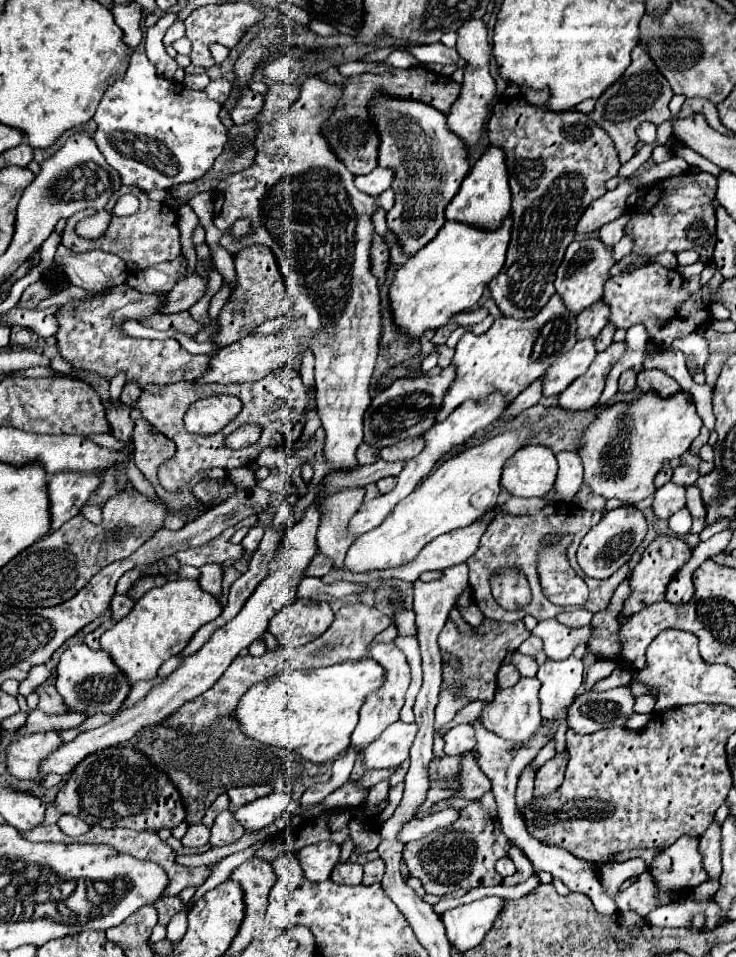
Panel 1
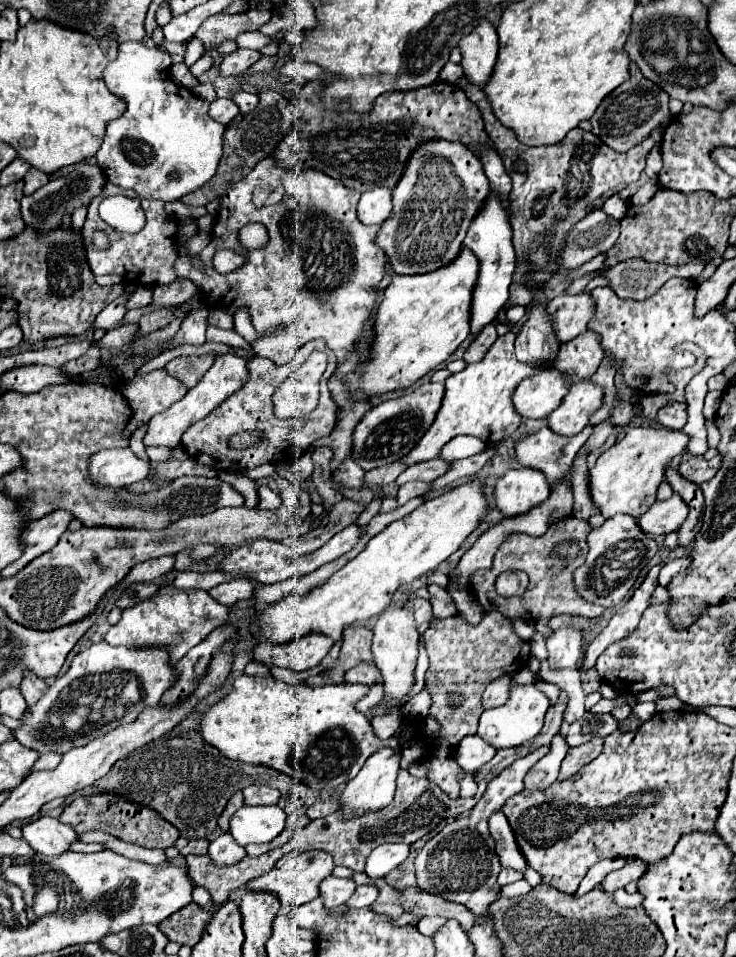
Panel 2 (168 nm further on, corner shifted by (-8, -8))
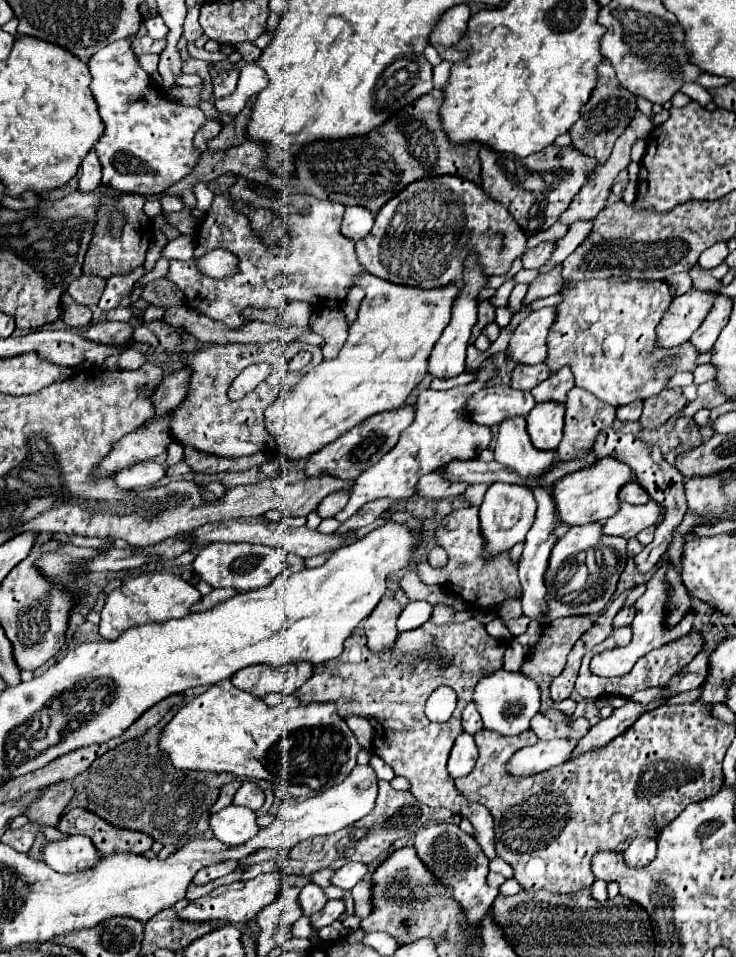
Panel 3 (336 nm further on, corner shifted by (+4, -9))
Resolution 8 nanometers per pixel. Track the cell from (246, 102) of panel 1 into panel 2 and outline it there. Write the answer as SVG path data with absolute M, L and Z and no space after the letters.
M236 92L234 94L234 102L238 104L240 112L246 114L246 112L252 112L254 106L258 104L258 96L256 94L250 94L250 92Z

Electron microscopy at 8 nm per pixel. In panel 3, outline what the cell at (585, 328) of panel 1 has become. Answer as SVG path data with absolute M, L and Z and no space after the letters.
M558 369L558 373L550 373L546 381L532 389L536 401L558 401L564 403L568 391L574 387L574 375L570 369Z

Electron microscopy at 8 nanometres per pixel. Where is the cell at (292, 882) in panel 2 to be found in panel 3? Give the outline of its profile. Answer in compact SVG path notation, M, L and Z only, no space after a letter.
M278 869L274 873L262 873L250 881L234 881L230 885L216 887L214 891L210 891L208 895L204 895L196 901L190 901L190 905L186 909L182 909L178 913L178 917L184 921L210 921L210 919L228 919L232 923L252 921L266 905L270 905L270 901L274 901L274 897L278 897L282 887L286 887L282 869Z

